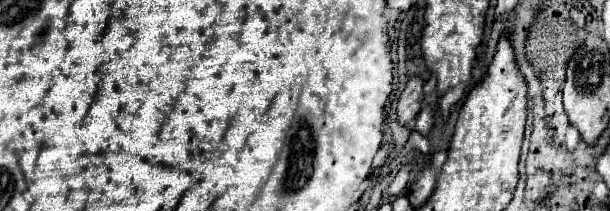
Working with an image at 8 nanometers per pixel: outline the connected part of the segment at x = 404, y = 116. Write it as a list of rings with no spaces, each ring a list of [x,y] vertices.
[[[414,77],[408,81],[408,85],[398,101],[398,121],[402,125],[412,125],[412,121],[420,113],[422,101],[424,101],[422,87],[424,87],[424,81],[420,77]]]

